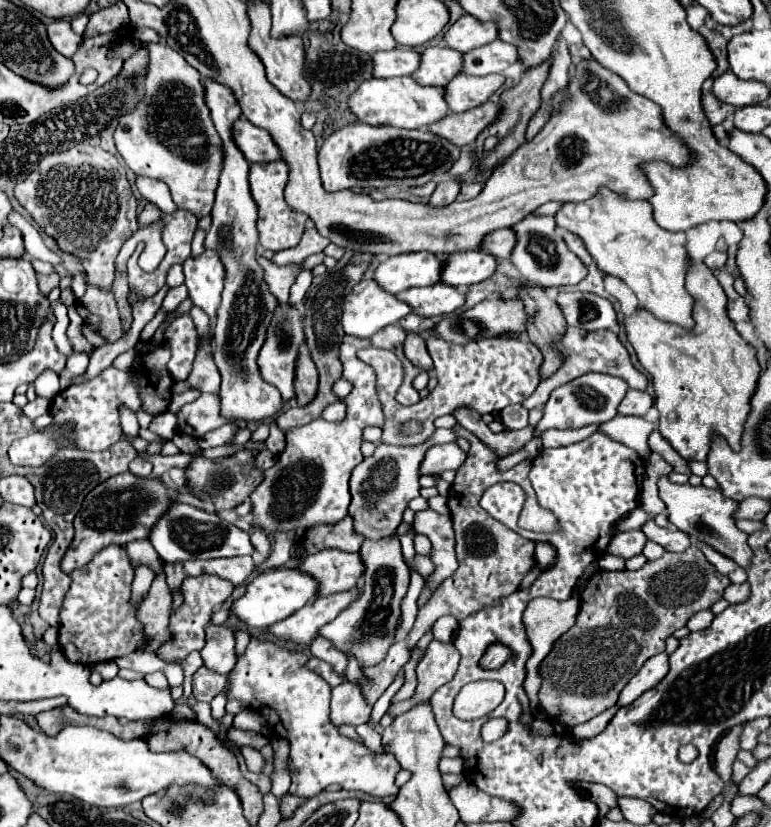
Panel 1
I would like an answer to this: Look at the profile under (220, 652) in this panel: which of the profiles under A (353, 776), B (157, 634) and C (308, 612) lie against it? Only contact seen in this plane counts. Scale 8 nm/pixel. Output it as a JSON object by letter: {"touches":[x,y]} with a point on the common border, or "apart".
{"A":{"touches":[232,668]},"B":"apart","C":"apart"}

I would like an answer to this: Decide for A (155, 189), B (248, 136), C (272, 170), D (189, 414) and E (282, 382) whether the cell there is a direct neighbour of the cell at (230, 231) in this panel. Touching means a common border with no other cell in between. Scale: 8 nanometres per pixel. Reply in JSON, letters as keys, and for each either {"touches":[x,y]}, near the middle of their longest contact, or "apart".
{"A":"apart","B":{"touches":[236,144]},"C":{"touches":[255,204]},"D":{"touches":[219,409]},"E":{"touches":[258,354]}}

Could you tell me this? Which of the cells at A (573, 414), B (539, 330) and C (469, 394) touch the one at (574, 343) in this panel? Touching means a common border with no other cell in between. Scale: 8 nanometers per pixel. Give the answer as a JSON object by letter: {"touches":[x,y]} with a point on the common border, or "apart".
{"A":{"touches":[583,375]},"B":{"touches":[558,352]},"C":{"touches":[532,392]}}

